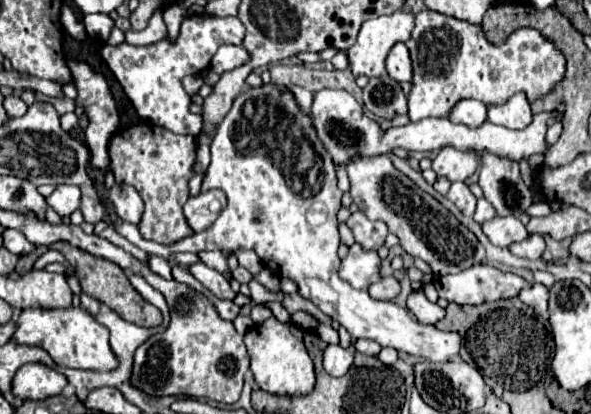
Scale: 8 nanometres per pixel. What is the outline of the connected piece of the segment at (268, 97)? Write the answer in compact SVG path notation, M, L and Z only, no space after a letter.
M275 83L249 87L235 97L231 111L211 139L211 163L203 177L201 191L221 189L227 195L227 207L223 207L215 223L171 245L143 239L139 227L133 223L119 223L115 229L139 249L159 257L169 257L175 251L251 249L267 269L293 279L299 285L301 297L339 321L355 339L373 339L381 347L395 347L429 361L447 361L459 355L461 339L457 333L421 325L409 319L403 307L391 301L371 299L367 291L353 289L337 275L337 249L341 245L337 211L341 209L343 191L337 187L337 181L321 179L319 169L327 169L323 159L325 153L315 135L313 119L301 111L291 91Z

